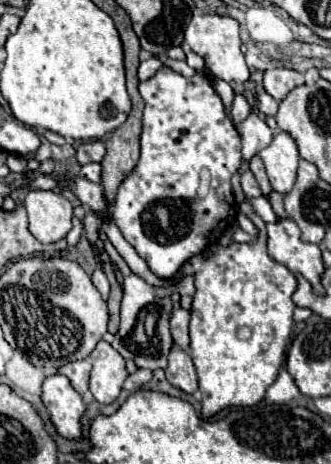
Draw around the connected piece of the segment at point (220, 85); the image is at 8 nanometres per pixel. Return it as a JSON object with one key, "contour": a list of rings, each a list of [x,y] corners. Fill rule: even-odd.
{"contour":[[[215,80],[213,86],[215,86],[215,90],[219,92],[219,96],[221,96],[223,104],[225,104],[225,114],[227,114],[227,118],[231,118],[231,108],[229,108],[229,106],[231,106],[231,100],[235,98],[233,88],[231,88],[227,82],[223,82],[223,80]]]}

